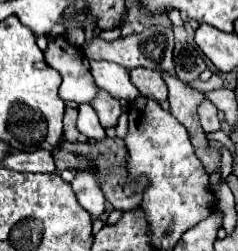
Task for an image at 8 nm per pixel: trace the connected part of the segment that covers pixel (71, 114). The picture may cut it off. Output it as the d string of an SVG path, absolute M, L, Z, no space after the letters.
M66 107L66 115L64 115L64 137L66 137L66 141L70 141L70 143L78 143L78 141L86 143L88 137L82 135L82 133L76 129L76 117L78 117L78 111L72 109L72 107Z

